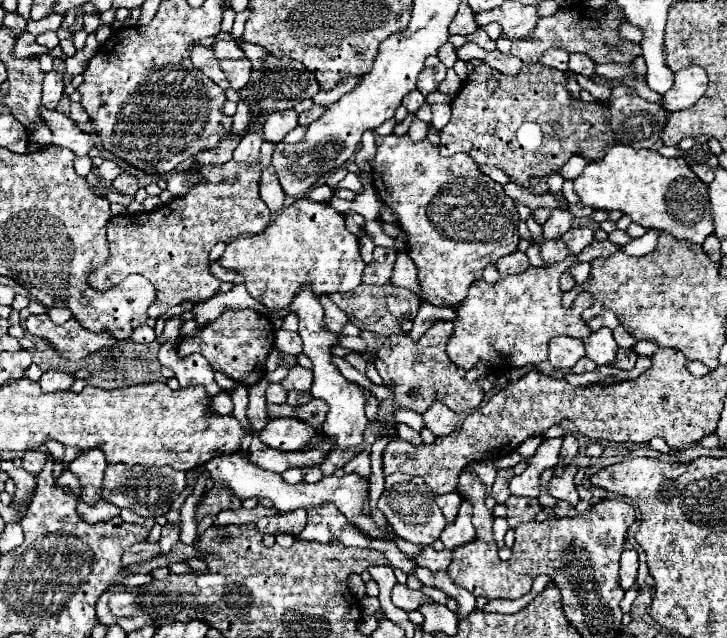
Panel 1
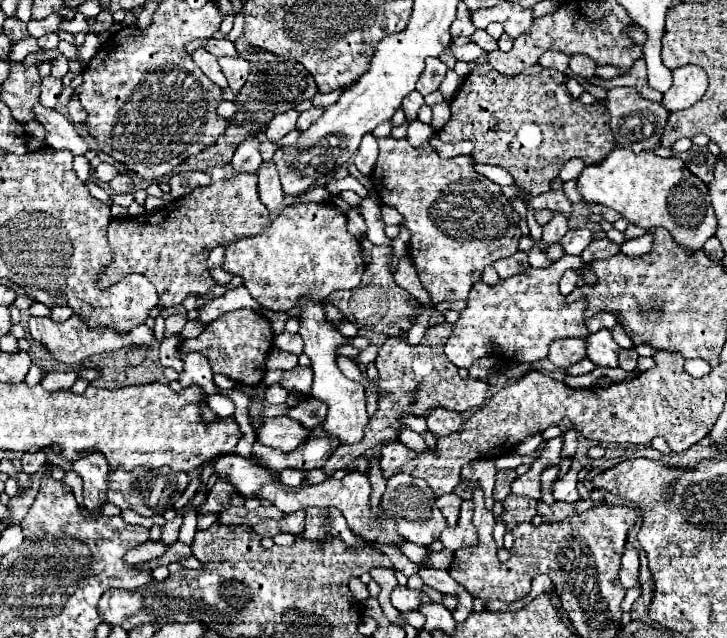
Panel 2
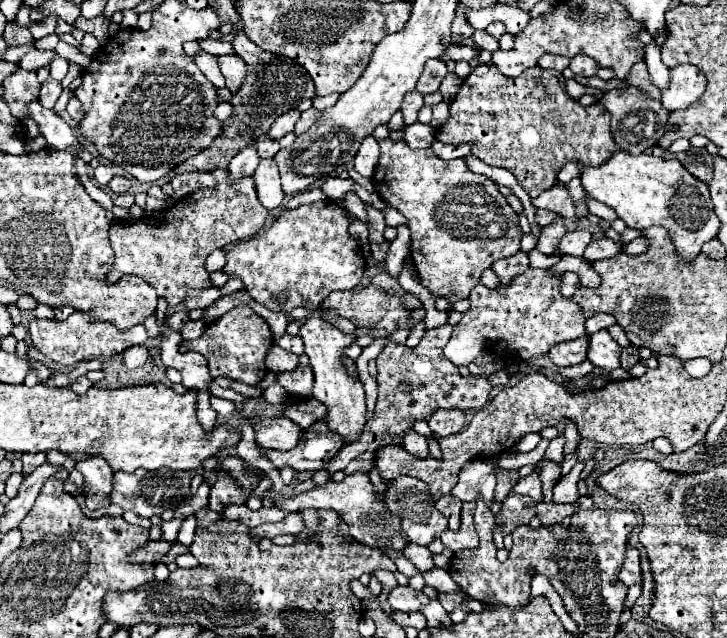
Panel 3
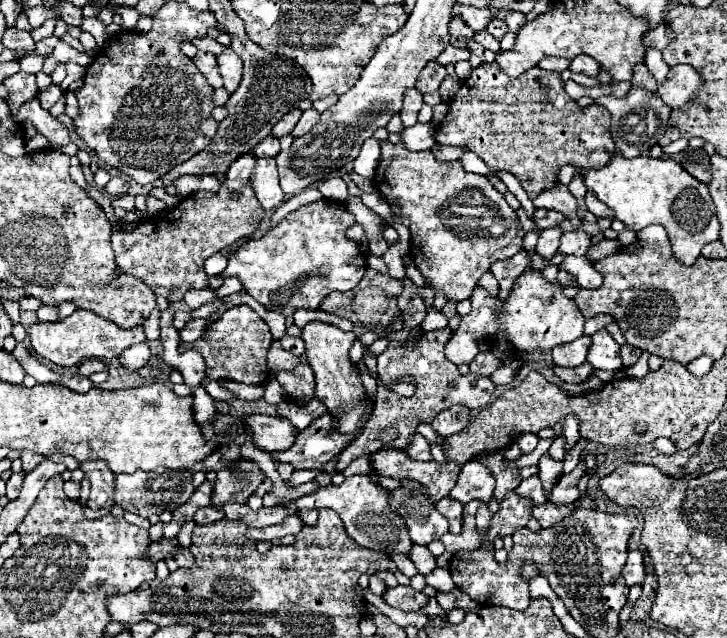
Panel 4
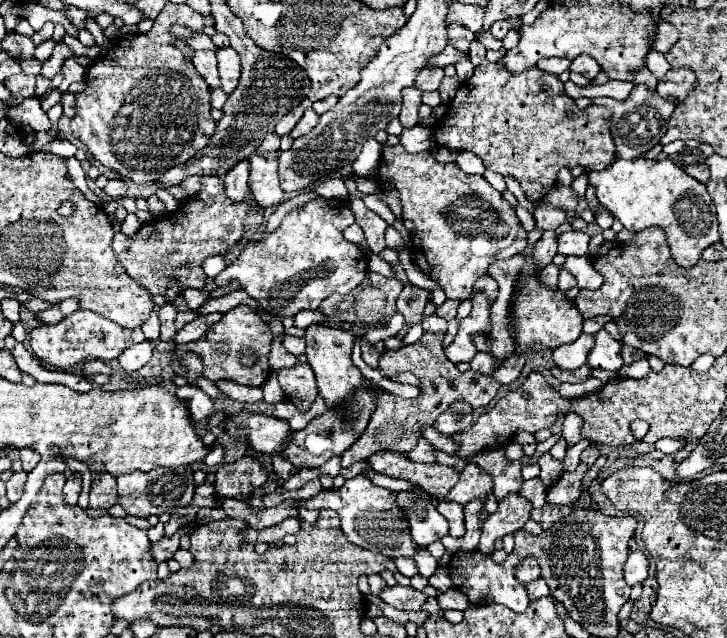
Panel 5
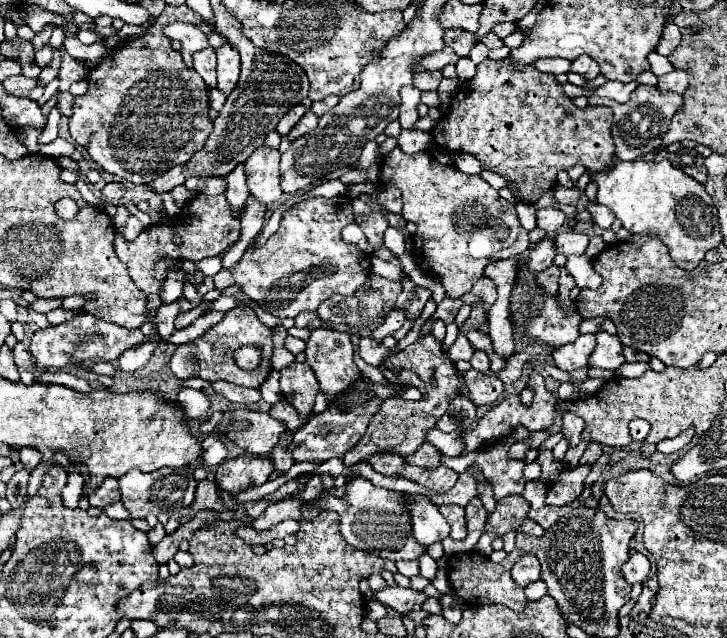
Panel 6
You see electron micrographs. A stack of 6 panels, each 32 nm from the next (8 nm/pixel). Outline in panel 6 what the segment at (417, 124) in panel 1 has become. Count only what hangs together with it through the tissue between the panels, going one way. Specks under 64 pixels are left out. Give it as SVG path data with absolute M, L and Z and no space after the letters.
M402 130L402 134L398 136L398 148L406 154L416 154L422 152L422 148L426 148L432 142L430 132L422 132L422 130Z

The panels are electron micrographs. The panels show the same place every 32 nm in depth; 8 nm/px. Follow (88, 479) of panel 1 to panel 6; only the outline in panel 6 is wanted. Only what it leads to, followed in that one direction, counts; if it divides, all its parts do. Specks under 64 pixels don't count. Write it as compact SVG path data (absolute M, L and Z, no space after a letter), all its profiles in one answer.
M106 478L102 482L102 486L90 496L90 506L96 506L96 508L104 508L108 504L114 504L120 500L120 488L118 488L118 482L114 478Z

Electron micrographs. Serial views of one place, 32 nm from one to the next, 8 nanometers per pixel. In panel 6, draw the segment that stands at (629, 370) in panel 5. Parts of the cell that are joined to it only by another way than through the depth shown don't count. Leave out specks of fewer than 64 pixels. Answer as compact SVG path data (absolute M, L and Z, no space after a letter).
M636 362L636 364L624 364L624 370L622 366L616 370L616 376L622 376L622 378L638 378L642 376L644 372L648 370L648 364L642 364L642 362Z

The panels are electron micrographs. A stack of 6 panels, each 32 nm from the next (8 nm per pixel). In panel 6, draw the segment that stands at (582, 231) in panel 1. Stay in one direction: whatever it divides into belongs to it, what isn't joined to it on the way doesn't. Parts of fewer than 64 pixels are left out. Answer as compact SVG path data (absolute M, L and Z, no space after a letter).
M560 232L554 236L554 246L558 254L570 256L570 254L584 254L588 246L588 236L580 232Z

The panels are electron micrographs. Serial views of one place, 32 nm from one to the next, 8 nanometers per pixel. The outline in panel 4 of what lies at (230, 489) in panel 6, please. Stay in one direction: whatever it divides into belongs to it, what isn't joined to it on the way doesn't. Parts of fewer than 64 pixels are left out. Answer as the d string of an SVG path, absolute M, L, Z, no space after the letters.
M238 460L234 466L222 466L216 472L216 484L212 492L214 508L222 508L228 500L246 502L254 490L264 482L266 474L250 460Z

